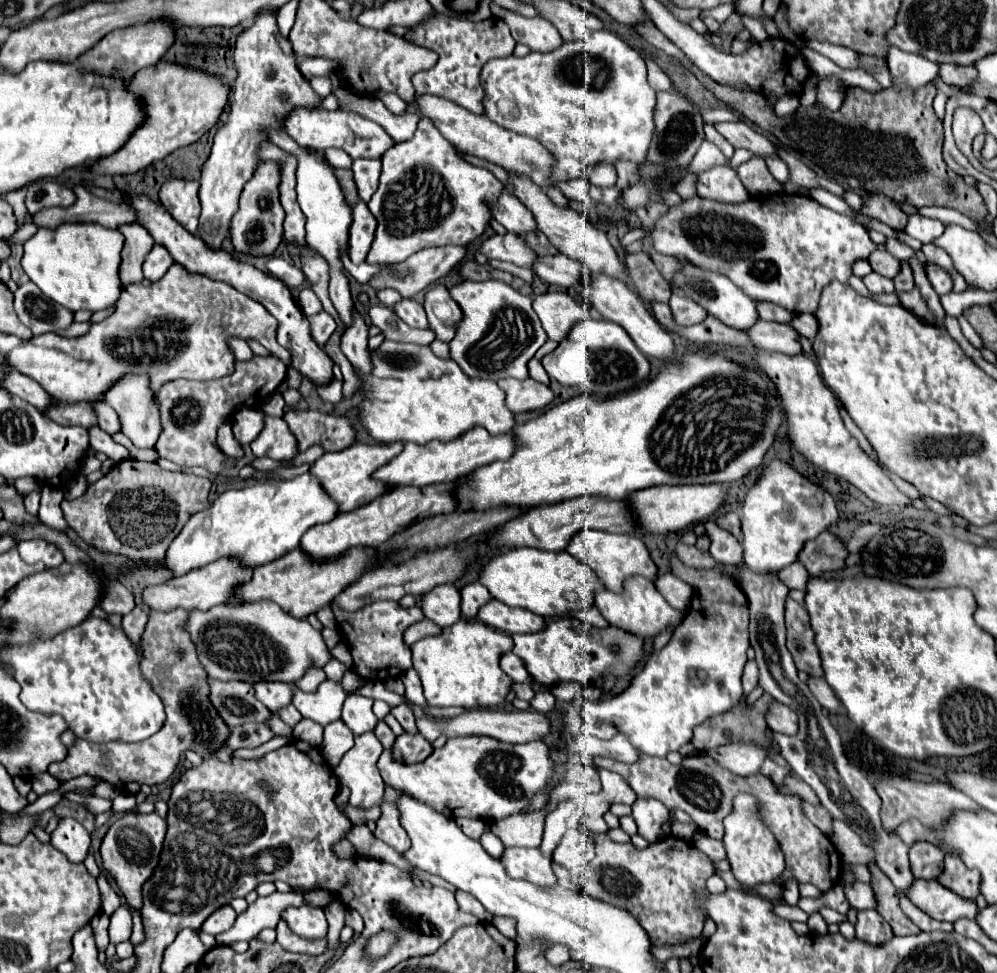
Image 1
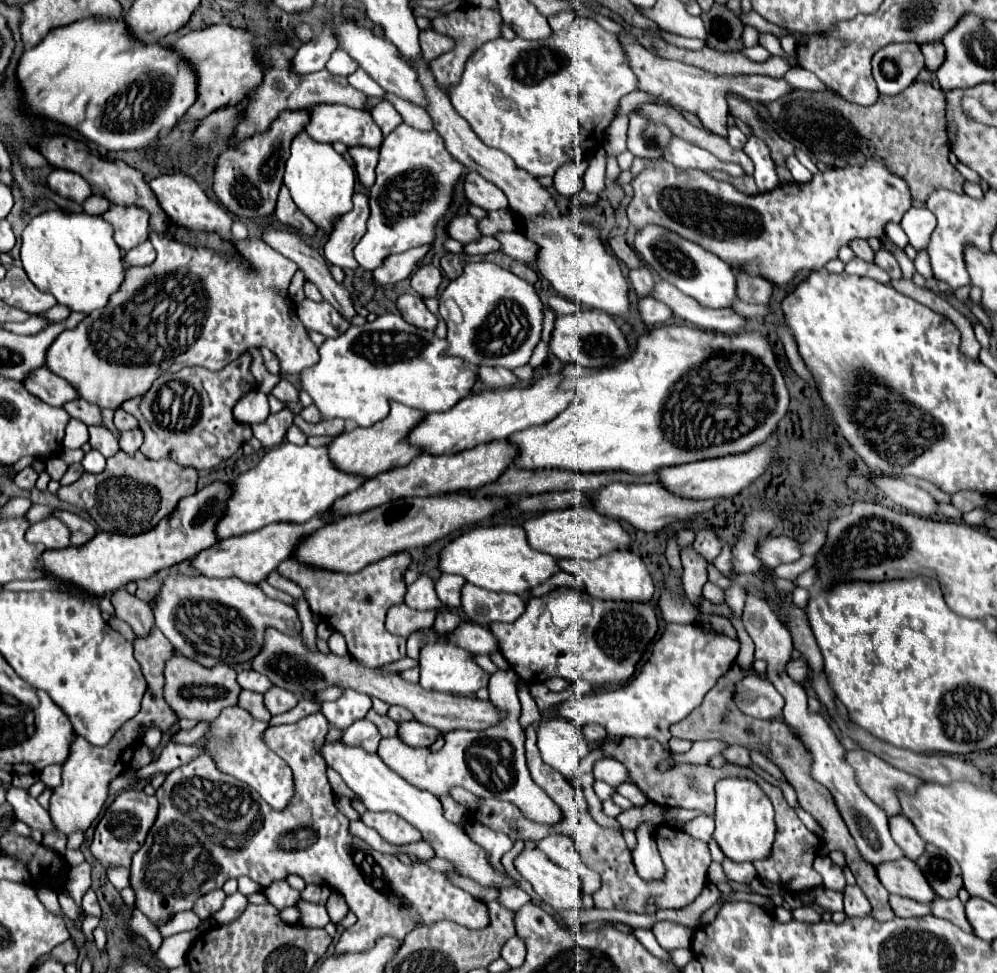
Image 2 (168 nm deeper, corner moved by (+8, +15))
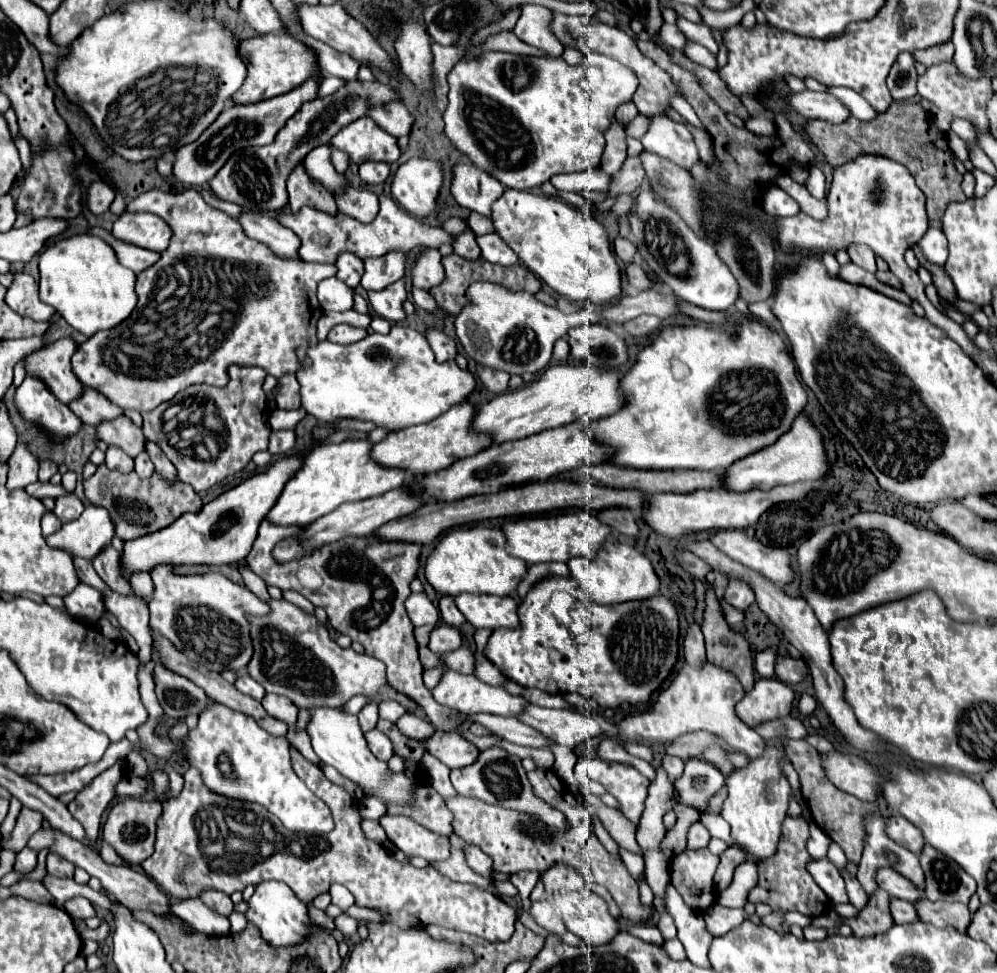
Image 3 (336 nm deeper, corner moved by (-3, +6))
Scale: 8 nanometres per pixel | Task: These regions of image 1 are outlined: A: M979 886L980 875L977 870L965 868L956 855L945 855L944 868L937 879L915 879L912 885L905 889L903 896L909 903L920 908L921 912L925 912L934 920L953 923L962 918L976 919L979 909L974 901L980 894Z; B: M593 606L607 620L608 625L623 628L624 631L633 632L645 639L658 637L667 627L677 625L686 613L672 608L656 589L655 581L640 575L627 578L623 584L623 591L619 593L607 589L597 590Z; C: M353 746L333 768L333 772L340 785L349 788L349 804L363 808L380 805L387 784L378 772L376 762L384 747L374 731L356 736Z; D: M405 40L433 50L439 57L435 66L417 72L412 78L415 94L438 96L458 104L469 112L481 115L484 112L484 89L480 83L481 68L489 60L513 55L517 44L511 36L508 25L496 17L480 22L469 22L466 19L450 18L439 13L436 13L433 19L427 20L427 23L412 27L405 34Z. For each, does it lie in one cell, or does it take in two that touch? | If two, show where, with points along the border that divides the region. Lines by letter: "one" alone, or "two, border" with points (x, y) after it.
A: two, border (936, 879), (962, 898), (974, 900)
B: one
C: one
D: one

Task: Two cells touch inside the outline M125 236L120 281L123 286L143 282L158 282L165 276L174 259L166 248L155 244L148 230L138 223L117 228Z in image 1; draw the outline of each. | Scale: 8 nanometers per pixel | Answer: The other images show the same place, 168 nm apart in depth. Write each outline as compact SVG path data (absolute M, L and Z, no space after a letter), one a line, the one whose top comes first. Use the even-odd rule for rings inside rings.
M138 223L124 224L117 228L125 236L123 263L120 265L120 281L123 286L145 282L143 265L152 251L155 240L148 230Z
M154 243L152 251L146 255L143 265L143 276L145 282L158 282L158 280L165 276L172 264L175 263L172 256L170 256L170 252L159 244Z

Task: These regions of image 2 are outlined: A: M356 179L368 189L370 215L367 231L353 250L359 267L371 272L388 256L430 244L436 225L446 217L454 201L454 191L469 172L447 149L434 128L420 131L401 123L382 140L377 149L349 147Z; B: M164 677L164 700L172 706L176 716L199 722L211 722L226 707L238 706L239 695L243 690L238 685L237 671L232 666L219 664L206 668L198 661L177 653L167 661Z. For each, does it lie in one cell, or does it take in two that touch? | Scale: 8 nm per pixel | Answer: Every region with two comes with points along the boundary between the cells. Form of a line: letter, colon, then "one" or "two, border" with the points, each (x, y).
A: two, border (379, 150), (374, 167), (374, 182), (368, 189)
B: one

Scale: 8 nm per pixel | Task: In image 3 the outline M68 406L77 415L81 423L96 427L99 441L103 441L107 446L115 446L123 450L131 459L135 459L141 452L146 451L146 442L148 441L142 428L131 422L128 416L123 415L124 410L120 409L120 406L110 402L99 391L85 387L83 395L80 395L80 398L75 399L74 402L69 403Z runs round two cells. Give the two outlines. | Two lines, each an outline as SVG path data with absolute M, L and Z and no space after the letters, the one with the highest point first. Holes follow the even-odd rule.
M85 387L83 395L69 403L69 408L80 419L81 423L96 427L103 421L123 415L124 410L110 402L105 395L93 388Z
M119 415L115 419L99 423L96 433L99 441L123 450L131 459L146 451L148 441L145 433L142 428L131 422L128 416Z

